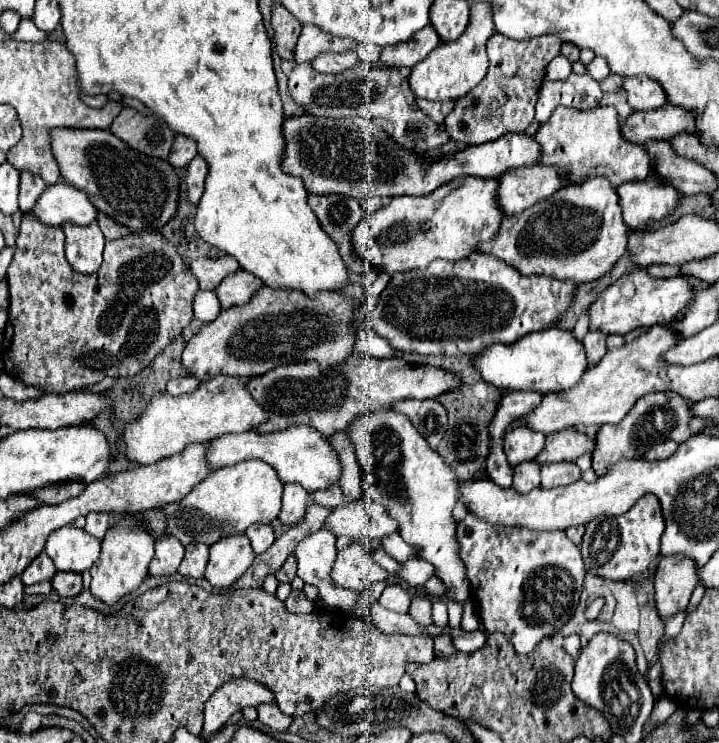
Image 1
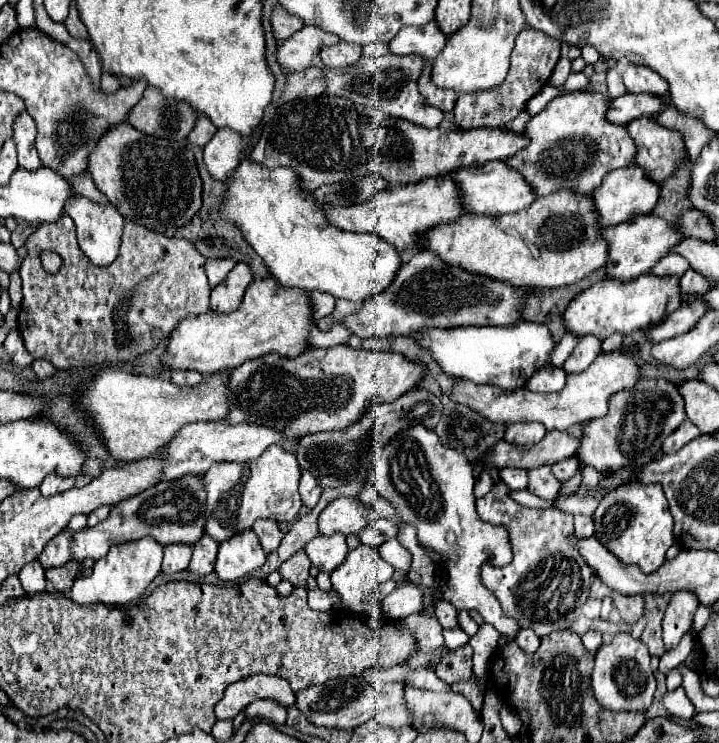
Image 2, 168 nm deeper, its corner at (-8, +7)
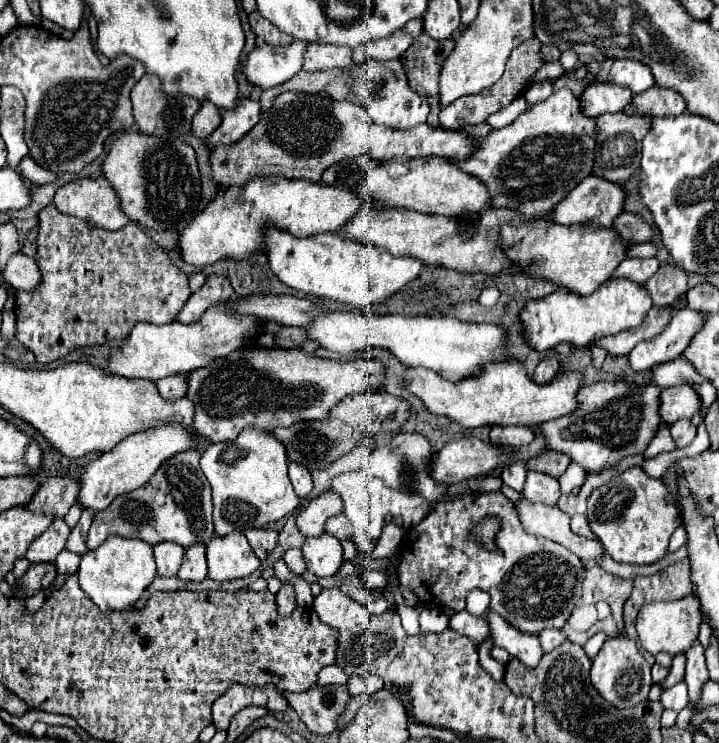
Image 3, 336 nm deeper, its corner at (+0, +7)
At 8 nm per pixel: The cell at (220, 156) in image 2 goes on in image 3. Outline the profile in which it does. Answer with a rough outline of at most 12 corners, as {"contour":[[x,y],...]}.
{"contour":[[241,98],[225,110],[221,126],[207,138],[233,144],[259,122],[261,104]]}

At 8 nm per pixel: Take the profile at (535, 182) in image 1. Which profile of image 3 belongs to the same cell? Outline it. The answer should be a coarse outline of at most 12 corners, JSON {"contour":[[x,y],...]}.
{"contour":[[393,158],[351,188],[363,204],[479,214],[485,184],[441,158]]}

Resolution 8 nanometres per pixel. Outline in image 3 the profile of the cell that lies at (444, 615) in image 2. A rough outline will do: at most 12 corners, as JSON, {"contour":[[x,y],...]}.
{"contour":[[467,610],[449,620],[449,628],[471,638],[479,648],[491,640],[485,616],[473,616]]}

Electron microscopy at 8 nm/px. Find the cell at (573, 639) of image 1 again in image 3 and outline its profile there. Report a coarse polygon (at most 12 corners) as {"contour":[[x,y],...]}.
{"contour":[[603,632],[595,634],[583,646],[589,658],[595,658],[607,640]]}

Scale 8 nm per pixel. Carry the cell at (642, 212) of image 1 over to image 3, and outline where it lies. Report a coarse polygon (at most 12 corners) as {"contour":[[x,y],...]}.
{"contour":[[589,176],[553,208],[559,224],[609,228],[621,186]]}

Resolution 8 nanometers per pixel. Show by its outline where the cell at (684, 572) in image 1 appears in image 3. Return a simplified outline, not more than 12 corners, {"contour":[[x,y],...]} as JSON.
{"contour":[[695,594],[645,604],[637,636],[649,654],[687,652],[699,636]]}

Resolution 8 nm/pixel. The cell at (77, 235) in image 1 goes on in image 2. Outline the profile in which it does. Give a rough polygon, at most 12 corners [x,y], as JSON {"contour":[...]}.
{"contour":[[83,196],[65,206],[79,248],[95,266],[119,252],[123,216]]}

